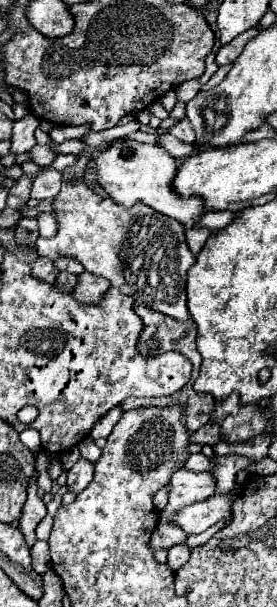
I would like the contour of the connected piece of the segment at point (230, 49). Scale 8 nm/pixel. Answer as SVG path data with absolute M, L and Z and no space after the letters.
M248 29L248 31L240 33L238 37L234 37L230 43L222 45L220 51L218 51L218 55L216 55L216 63L218 63L220 67L222 67L222 65L230 65L230 63L234 63L234 59L242 53L244 45L246 45L252 37L256 37L256 35L258 35L258 29Z

